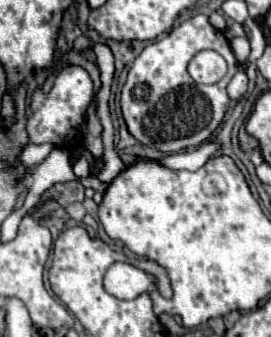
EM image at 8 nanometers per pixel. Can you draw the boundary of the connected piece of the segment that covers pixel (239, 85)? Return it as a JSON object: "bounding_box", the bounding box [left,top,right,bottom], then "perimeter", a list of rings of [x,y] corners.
{"bounding_box":[227,68,247,100],"perimeter":[[[239,68],[239,72],[233,76],[233,80],[227,86],[227,92],[231,100],[239,100],[247,92],[247,74],[243,68]]]}

